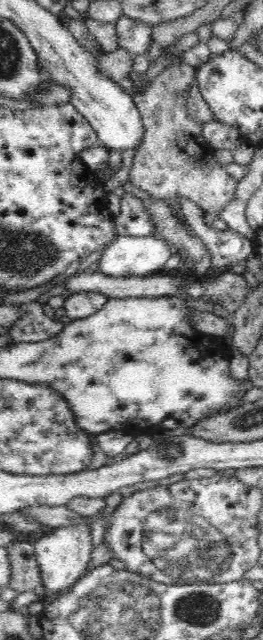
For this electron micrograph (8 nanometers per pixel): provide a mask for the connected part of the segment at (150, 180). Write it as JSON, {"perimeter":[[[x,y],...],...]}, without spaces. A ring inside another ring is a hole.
{"perimeter":[[[181,62],[179,65],[166,68],[154,82],[142,93],[132,94],[133,101],[141,114],[144,125],[142,142],[134,153],[129,181],[154,198],[163,200],[175,199],[177,196],[187,197],[197,203],[210,219],[219,218],[219,213],[233,199],[239,180],[228,175],[225,165],[219,164],[214,155],[214,149],[209,147],[202,134],[202,122],[196,122],[187,113],[185,99],[189,86],[194,80],[196,67]]]}

